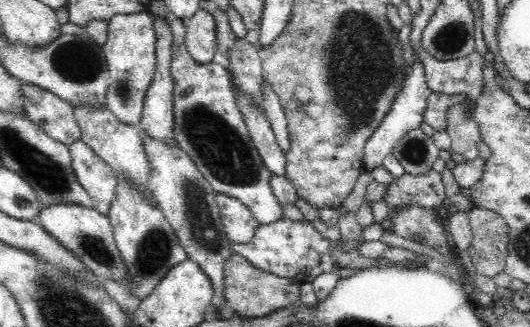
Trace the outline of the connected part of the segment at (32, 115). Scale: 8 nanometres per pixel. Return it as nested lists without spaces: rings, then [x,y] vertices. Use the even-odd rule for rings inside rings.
[[[28,84],[23,86],[23,99],[28,119],[50,138],[66,146],[81,140],[81,130],[68,101],[39,86]]]

